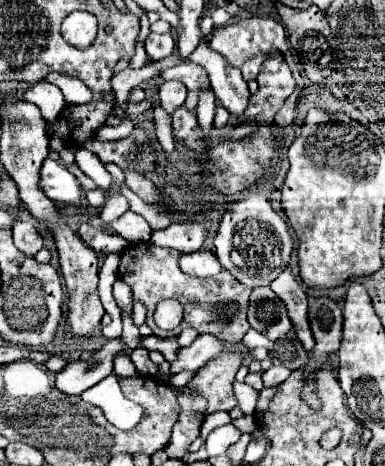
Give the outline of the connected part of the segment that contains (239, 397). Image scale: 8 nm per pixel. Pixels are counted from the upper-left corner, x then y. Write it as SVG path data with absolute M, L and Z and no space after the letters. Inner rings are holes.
M234 383L234 397L242 409L244 415L252 415L254 413L254 407L256 407L256 399L258 399L258 393L246 385L246 383Z

